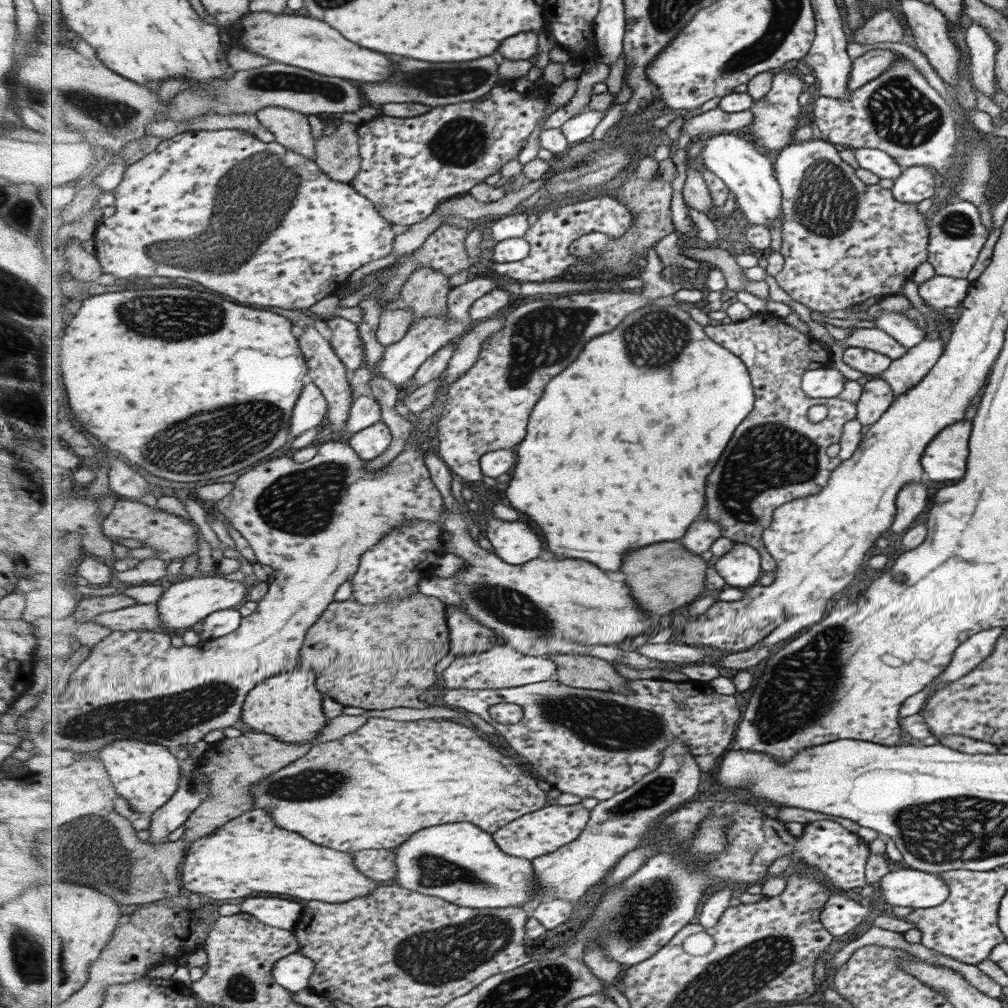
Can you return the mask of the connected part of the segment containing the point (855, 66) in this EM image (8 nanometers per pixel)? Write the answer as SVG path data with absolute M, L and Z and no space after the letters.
M872 49L861 54L852 60L846 87L851 91L859 88L899 60L903 60L903 56L890 49Z

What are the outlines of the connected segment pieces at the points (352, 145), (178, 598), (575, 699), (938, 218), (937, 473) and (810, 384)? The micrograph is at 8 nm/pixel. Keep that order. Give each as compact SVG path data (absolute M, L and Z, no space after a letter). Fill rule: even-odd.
M340 123L336 133L317 140L318 165L336 181L350 183L361 170L359 125Z
M221 574L212 577L189 577L173 583L156 603L164 626L188 629L202 623L210 614L240 606L245 602L248 592L249 586L245 582L227 580Z
M557 678L513 688L447 689L444 700L447 705L463 708L477 714L491 724L519 755L527 759L530 770L561 793L573 793L581 798L593 797L600 801L637 785L645 776L664 764L665 750L681 739L689 746L701 772L709 774L720 768L719 760L729 750L735 738L741 718L744 718L739 702L733 695L718 693L710 682L669 681L657 679L634 680L633 693L621 694L567 686ZM499 702L511 702L523 708L522 719L515 724L500 724L491 718L489 708Z
M967 200L943 204L943 208L934 212L928 221L928 229L926 262L933 267L935 275L965 279L988 235L979 220L979 212L975 205Z
M962 418L946 426L927 444L920 458L925 479L950 483L963 476L971 428L971 421Z
M817 367L805 371L802 378L802 389L809 398L833 399L843 388L845 378L831 367Z

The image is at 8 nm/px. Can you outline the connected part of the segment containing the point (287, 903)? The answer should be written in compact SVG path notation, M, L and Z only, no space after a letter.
M246 898L242 912L256 915L269 926L294 930L303 914L303 904L281 898Z

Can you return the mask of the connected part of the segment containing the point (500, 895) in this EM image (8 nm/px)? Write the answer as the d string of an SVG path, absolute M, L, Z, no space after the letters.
M471 822L433 826L394 849L398 886L478 909L521 907L538 898L535 863L507 854L489 831Z

